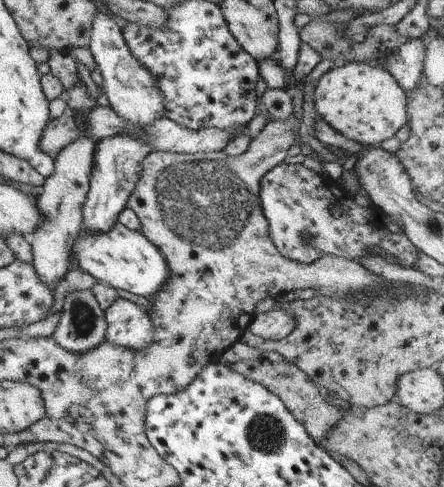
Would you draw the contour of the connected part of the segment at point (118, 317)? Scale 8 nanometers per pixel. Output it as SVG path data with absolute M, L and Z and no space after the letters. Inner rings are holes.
M117 298L104 311L104 320L104 339L113 345L138 352L152 340L152 325L147 312L123 298Z

